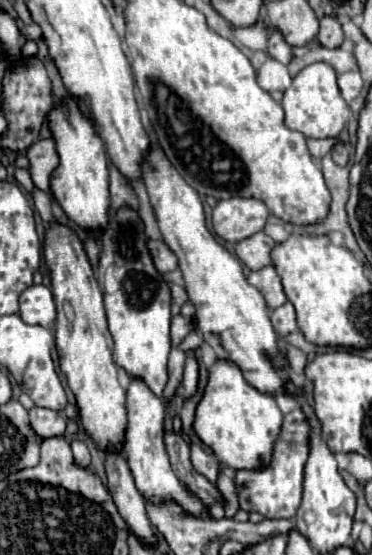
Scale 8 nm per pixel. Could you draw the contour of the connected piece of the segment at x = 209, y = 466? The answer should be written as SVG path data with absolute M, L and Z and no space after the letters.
M192 445L192 455L190 455L190 459L192 459L192 465L194 465L194 469L196 469L198 473L202 473L210 483L214 483L214 485L218 483L218 473L220 473L220 469L218 469L218 461L216 461L216 457L214 457L212 453L208 453L208 451Z

